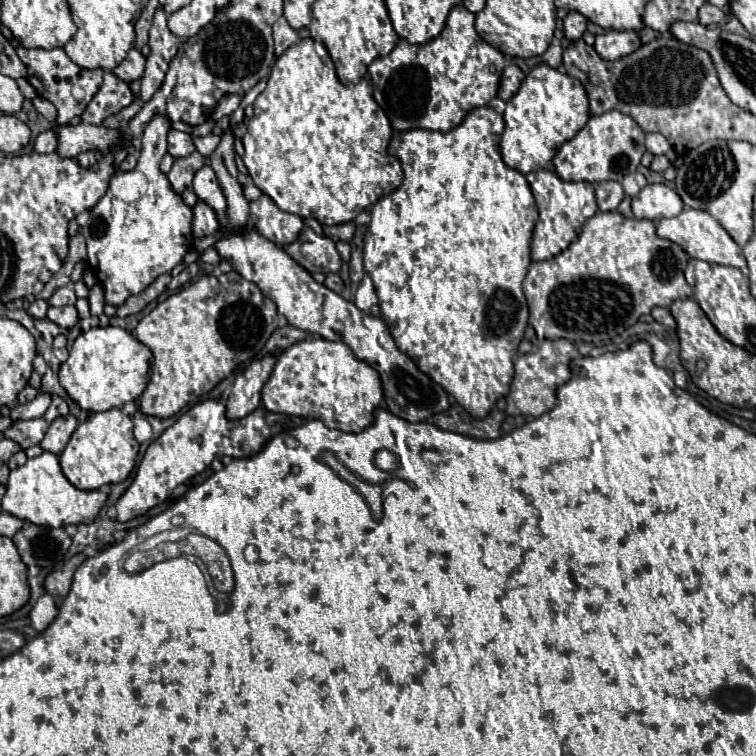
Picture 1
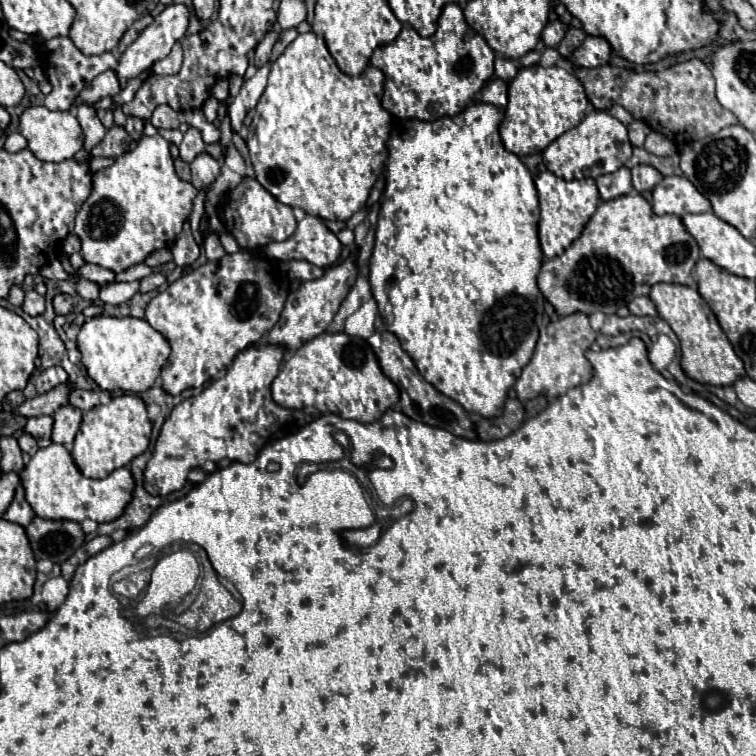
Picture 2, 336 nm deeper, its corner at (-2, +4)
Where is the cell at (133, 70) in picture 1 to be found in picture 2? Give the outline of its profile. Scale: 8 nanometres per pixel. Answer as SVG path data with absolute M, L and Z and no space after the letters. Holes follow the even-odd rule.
M106 70L100 76L96 76L88 88L82 90L82 94L78 96L76 104L92 106L96 100L100 100L104 96L112 96L114 98L118 92L120 92L120 80L118 80L116 72L114 70Z

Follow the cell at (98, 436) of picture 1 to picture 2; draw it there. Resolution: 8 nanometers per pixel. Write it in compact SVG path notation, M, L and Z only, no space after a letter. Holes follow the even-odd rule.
M124 394L112 398L104 406L94 406L84 414L82 426L74 438L72 458L86 478L106 478L110 472L130 464L148 448L150 440L146 434L152 434L146 404L134 394Z

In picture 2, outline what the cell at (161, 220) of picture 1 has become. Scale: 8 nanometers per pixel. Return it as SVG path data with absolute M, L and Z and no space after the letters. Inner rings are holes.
M160 134L142 136L142 140L130 152L126 152L124 156L118 156L112 166L94 174L92 194L82 204L76 216L76 228L74 228L74 234L82 242L80 254L86 262L98 264L118 274L134 264L144 262L146 256L150 256L154 250L170 248L174 244L174 240L182 232L184 222L192 214L192 200L196 198L198 190L190 182L184 182L176 176L174 160L170 156L168 146L170 142L164 140Z

